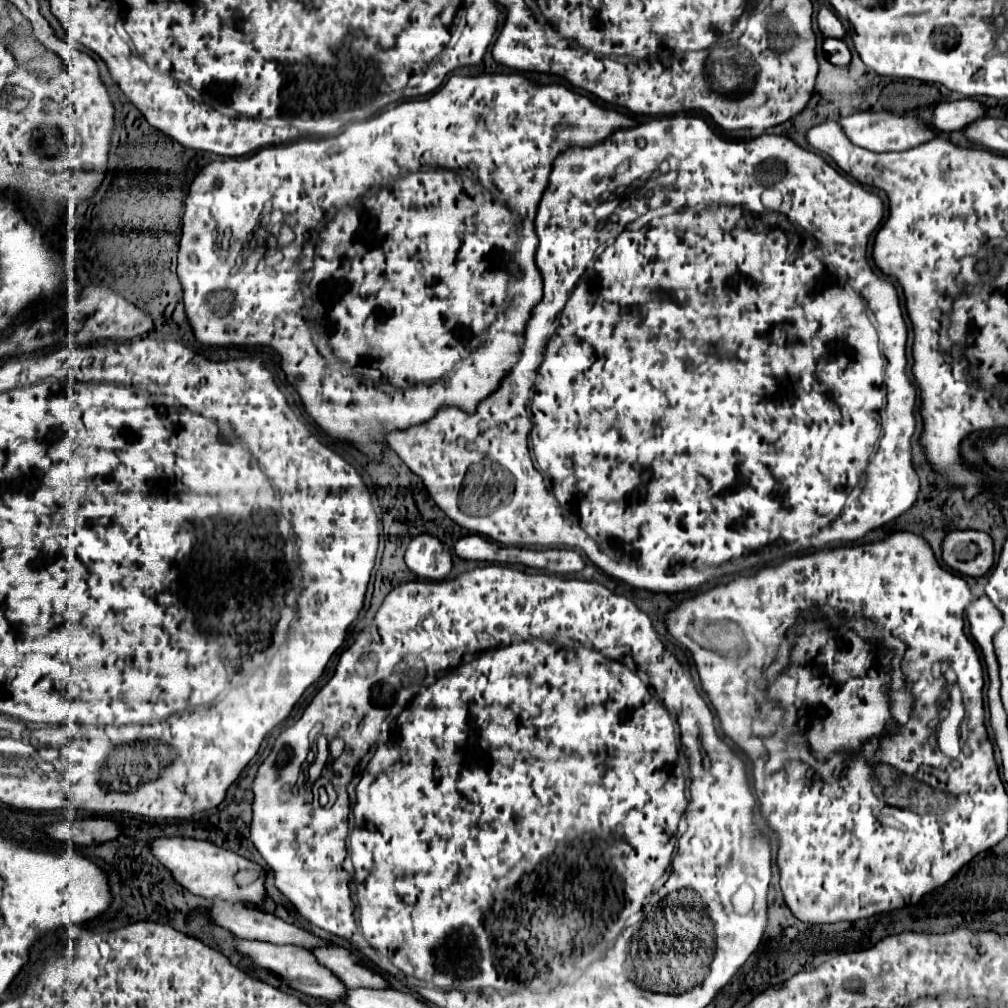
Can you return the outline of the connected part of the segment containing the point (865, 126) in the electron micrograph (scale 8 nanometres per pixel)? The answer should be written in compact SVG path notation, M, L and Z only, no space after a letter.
M864 111L864 113L854 113L850 117L844 117L840 121L844 133L848 135L848 139L858 145L858 147L864 147L868 151L874 151L874 153L886 153L886 151L904 151L904 149L912 149L916 145L922 145L930 139L936 137L934 129L918 119L918 117L898 117L898 115L892 115L892 113L870 113L870 111Z

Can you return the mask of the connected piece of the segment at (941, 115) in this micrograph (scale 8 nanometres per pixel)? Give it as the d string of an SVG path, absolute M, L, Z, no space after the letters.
M960 99L952 103L940 103L934 111L934 127L938 131L960 131L972 119L986 117L984 103L978 103L974 99Z

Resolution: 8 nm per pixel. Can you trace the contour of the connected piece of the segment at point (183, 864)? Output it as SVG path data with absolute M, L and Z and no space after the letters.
M158 837L150 843L154 857L172 871L174 879L194 895L206 899L224 899L228 903L244 903L260 907L266 899L266 871L258 863L226 851L214 843L184 839L184 837Z

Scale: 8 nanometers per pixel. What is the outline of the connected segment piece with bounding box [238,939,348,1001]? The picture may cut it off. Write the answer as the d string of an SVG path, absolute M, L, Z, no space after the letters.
M242 939L242 941L238 941L238 951L242 955L246 955L248 959L254 959L256 965L272 971L288 987L292 987L304 995L328 999L328 1001L344 1001L344 995L348 993L348 987L344 983L340 983L340 979L336 979L336 975L332 975L332 971L328 971L328 967L320 967L320 963L316 963L316 957L312 953L308 953L308 949L300 949L294 945L272 945L272 943Z

